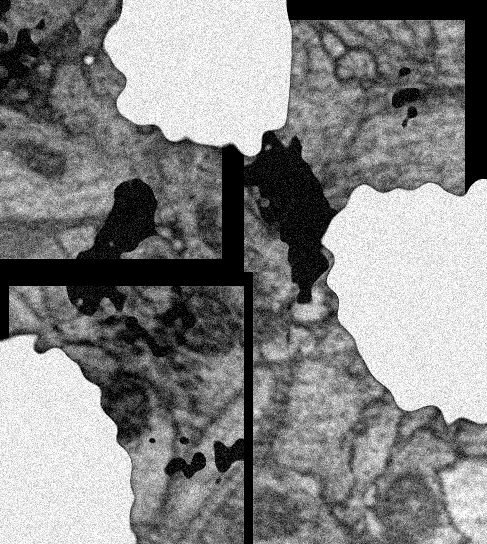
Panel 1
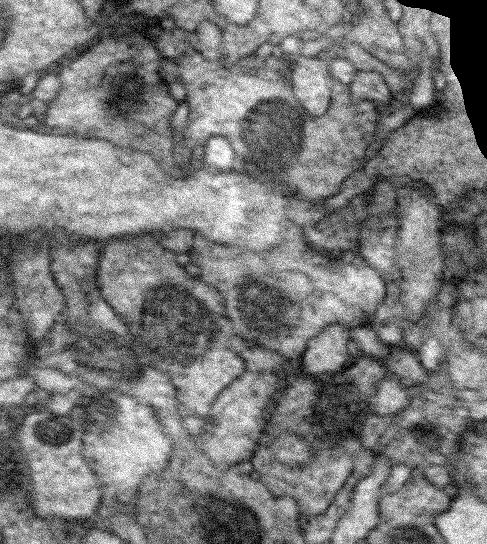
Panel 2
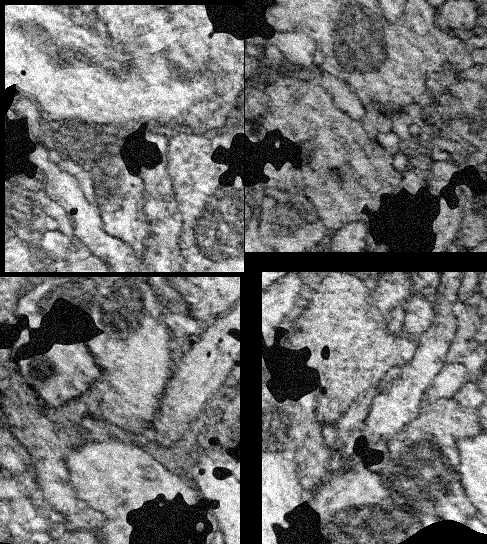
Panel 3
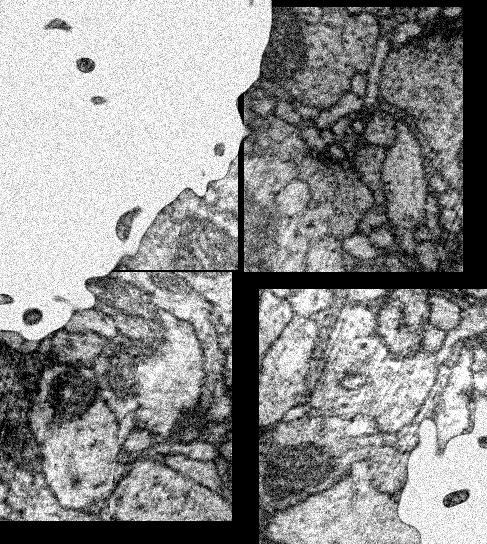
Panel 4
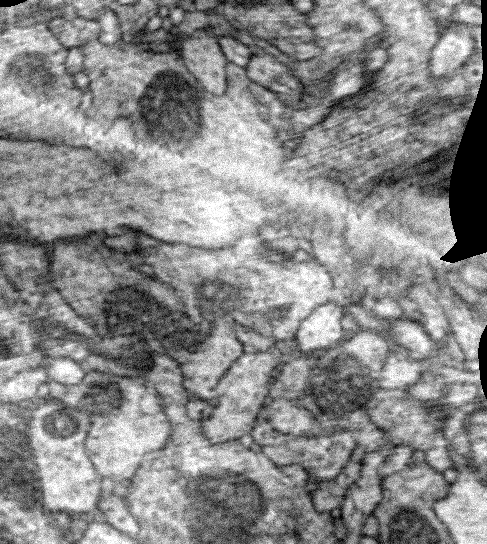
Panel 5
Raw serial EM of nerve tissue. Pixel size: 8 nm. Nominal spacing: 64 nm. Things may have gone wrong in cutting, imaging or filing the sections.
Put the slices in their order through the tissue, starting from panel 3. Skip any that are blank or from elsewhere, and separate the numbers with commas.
3, 1, 4, 2, 5

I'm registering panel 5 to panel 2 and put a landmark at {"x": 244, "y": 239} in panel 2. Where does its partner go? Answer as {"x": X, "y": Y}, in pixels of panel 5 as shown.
{"x": 190, "y": 237}

